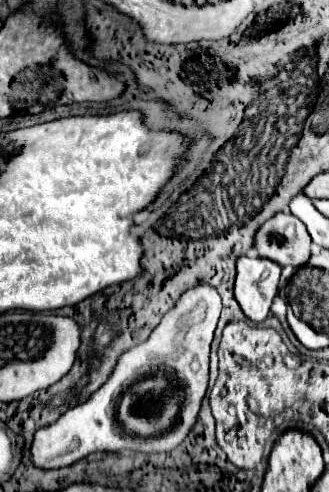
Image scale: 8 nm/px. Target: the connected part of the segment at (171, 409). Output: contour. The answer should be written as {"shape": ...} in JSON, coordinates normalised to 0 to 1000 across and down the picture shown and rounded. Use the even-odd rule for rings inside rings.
{"shape":[[[614,575],[559,591],[498,640],[498,661],[480,665],[498,673],[486,693],[474,693],[468,677],[456,693],[383,713],[334,770],[255,823],[207,831],[170,860],[109,876],[91,909],[103,949],[207,949],[286,917],[407,913],[480,921],[535,913],[596,860],[608,815],[632,787],[632,722],[669,628],[669,600],[644,579]],[[480,705],[505,717],[480,717]],[[432,892],[468,892],[468,900],[432,900]],[[219,900],[231,904],[219,909]]]}

